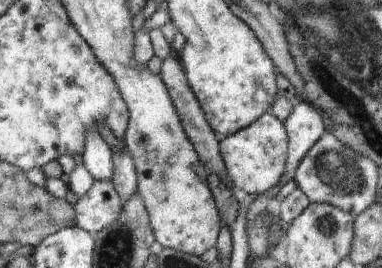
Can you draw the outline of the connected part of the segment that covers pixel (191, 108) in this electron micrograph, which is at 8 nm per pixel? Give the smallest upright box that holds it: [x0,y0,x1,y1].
[159,56,233,188]

